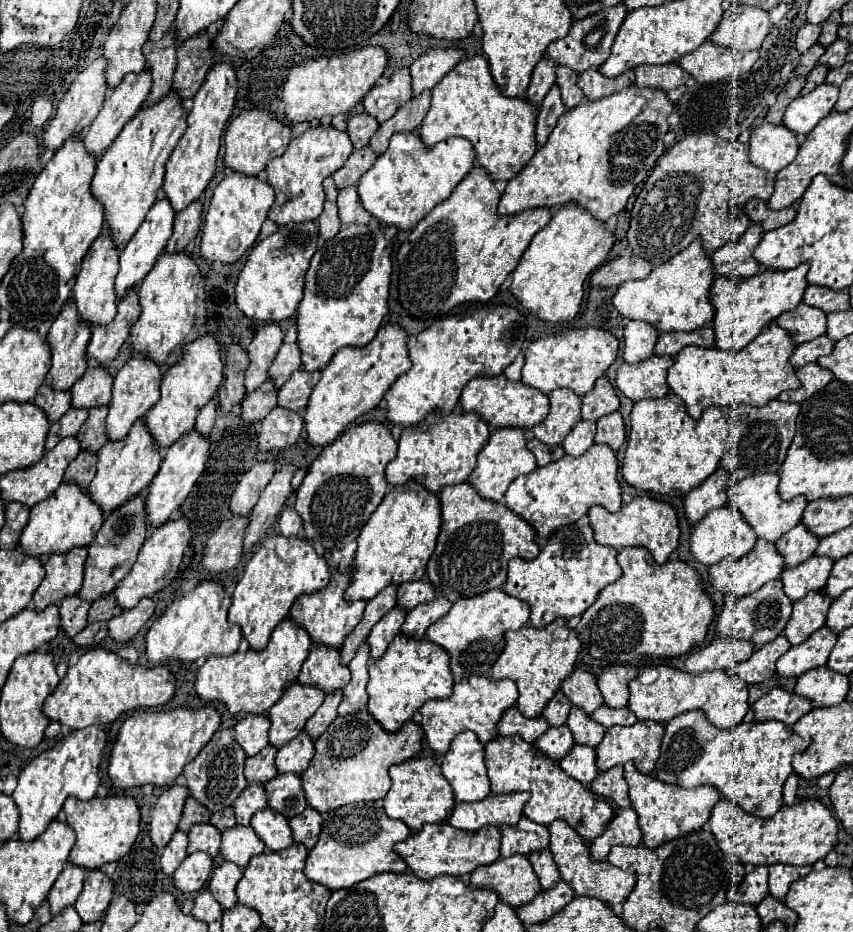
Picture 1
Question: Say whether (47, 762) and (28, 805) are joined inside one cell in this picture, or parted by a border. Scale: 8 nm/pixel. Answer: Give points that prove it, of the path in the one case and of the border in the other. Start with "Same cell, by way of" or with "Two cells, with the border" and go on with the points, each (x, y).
Same cell, by way of (39, 769), (38, 789), (24, 798)

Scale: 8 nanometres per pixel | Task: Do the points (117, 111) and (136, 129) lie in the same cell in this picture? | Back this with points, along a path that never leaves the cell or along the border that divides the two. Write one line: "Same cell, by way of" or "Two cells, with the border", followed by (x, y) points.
Two cells, with the border (105, 154), (111, 147), (111, 144), (114, 144), (115, 140), (118, 139), (127, 122), (132, 120), (137, 115), (137, 112), (142, 109)

